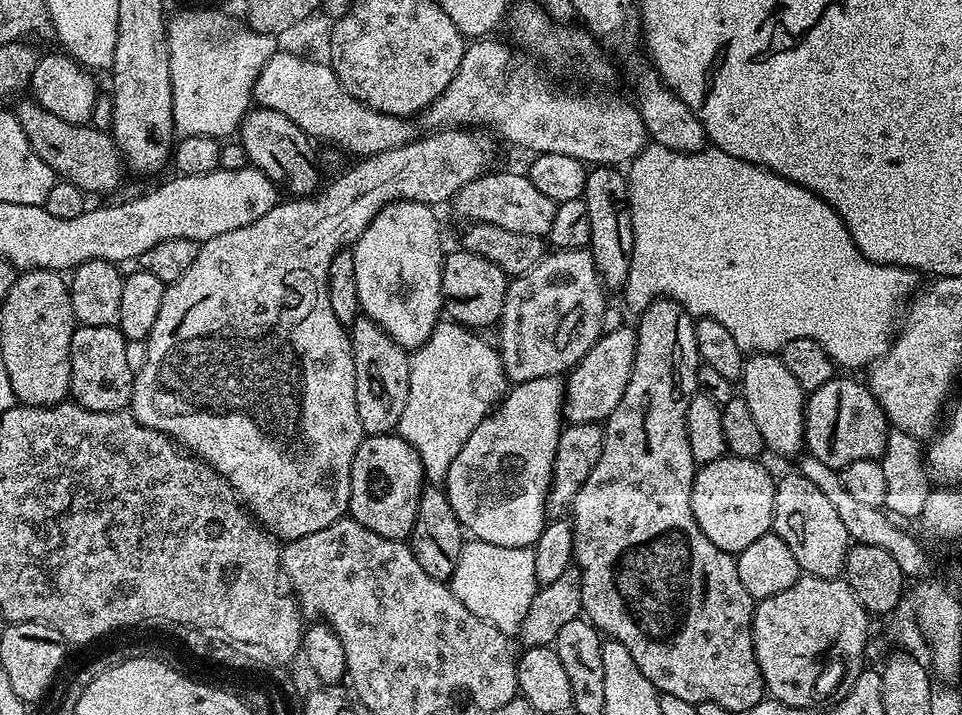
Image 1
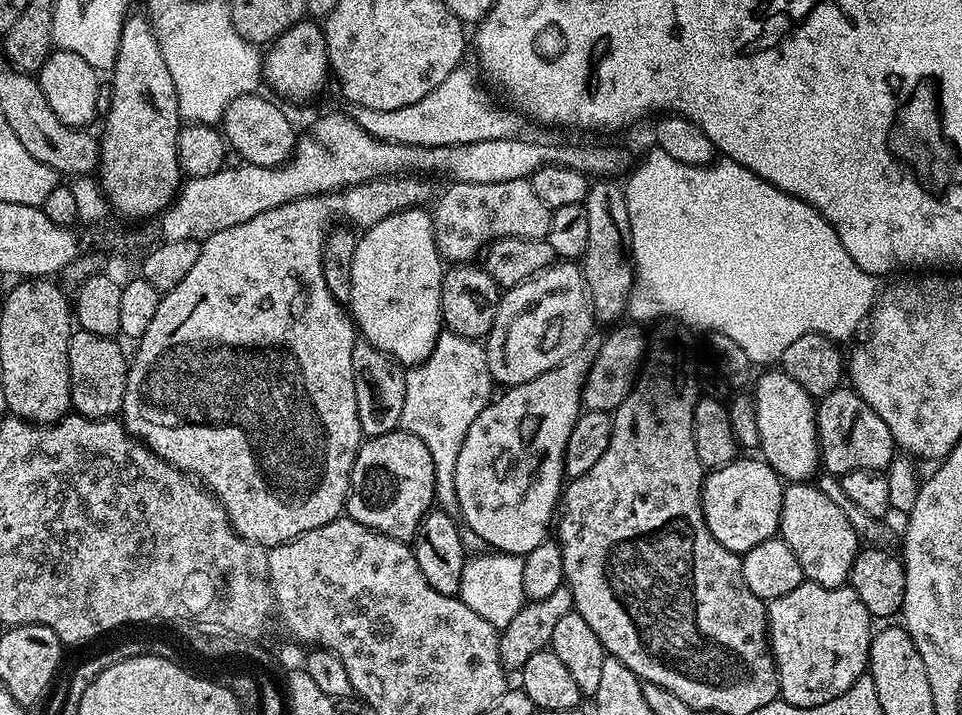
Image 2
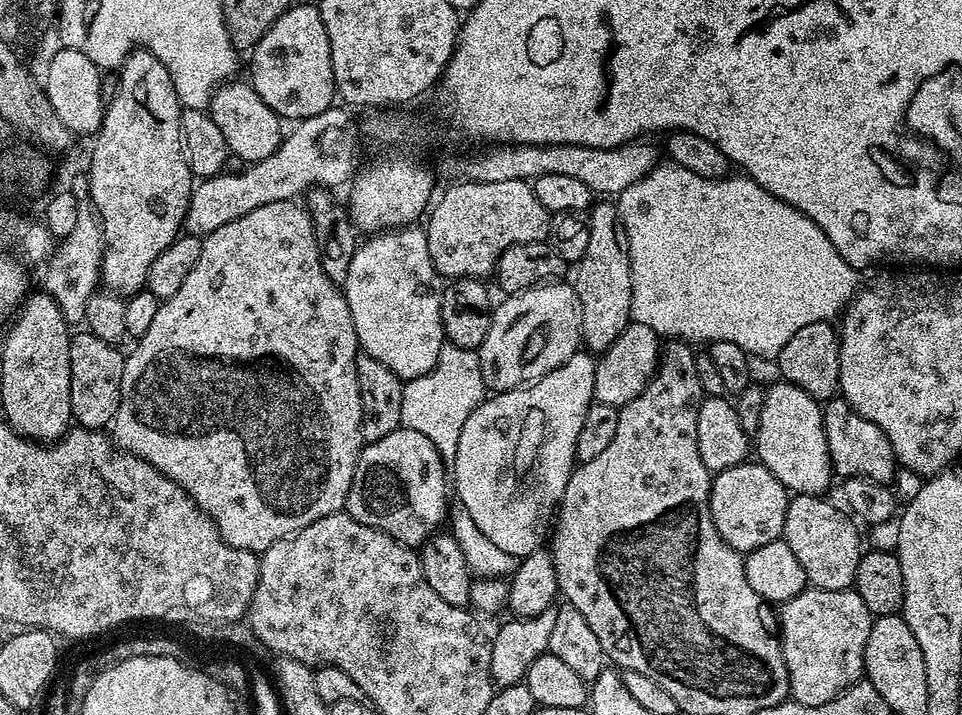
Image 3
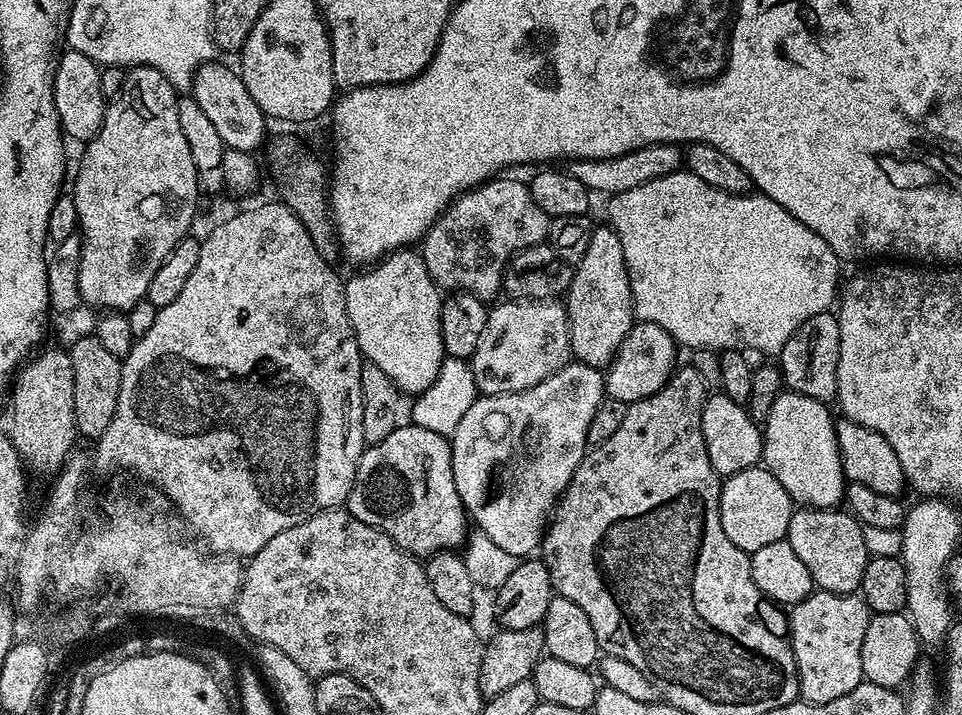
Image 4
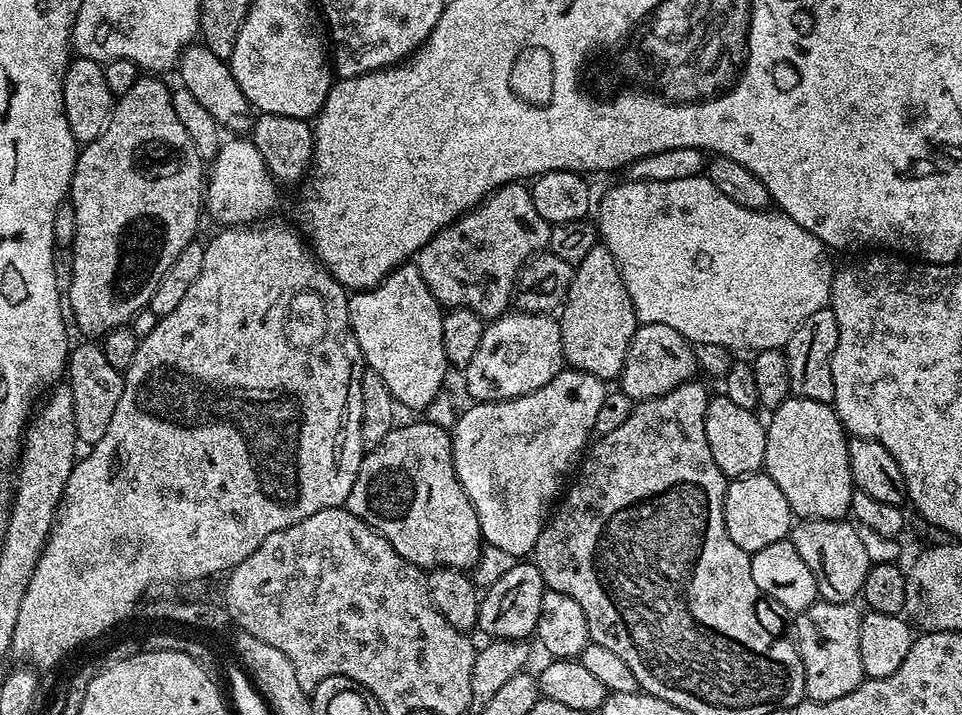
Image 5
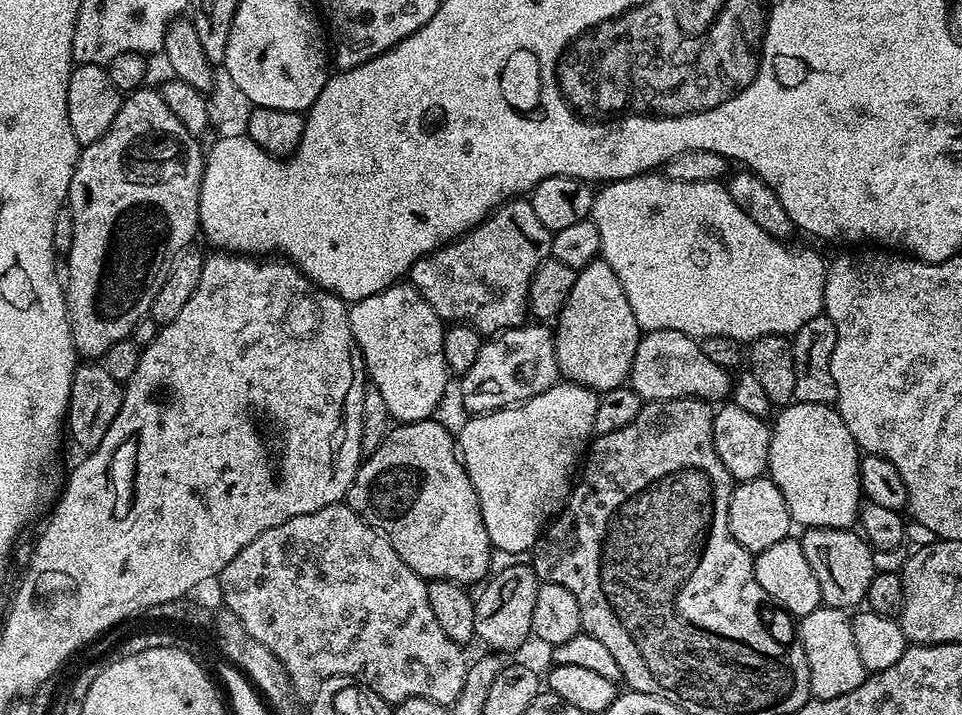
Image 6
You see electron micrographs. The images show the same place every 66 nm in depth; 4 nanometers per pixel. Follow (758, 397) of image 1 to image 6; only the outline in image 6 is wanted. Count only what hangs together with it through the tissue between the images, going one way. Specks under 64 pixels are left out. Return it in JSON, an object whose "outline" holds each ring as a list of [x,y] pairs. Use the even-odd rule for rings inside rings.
{"outline":[[[793,402],[775,413],[776,424],[771,425],[770,458],[767,475],[782,490],[786,506],[793,521],[801,529],[852,528],[857,523],[862,503],[860,491],[860,447],[854,442],[846,422],[842,422],[835,407],[826,404],[802,404]]]}

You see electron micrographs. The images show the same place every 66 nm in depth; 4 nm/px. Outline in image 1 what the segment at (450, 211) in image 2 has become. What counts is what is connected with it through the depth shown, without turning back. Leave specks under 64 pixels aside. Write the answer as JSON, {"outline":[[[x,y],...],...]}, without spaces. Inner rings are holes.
{"outline":[[[523,171],[520,172],[495,172],[479,176],[470,182],[455,197],[454,204],[460,207],[464,216],[469,216],[469,221],[477,224],[493,224],[502,226],[502,230],[518,230],[518,234],[534,234],[547,237],[551,224],[554,222],[554,210],[557,204],[546,194],[534,187],[534,182],[528,180]]]}

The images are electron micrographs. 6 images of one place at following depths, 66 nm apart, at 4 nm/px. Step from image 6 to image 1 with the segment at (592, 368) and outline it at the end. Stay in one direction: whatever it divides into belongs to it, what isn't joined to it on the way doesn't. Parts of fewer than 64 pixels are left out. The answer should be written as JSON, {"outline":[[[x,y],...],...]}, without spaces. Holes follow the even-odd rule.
{"outline":[[[596,166],[589,171],[582,199],[590,210],[590,242],[588,248],[605,289],[623,289],[630,274],[632,257],[632,219],[628,209],[628,182],[616,166]]]}

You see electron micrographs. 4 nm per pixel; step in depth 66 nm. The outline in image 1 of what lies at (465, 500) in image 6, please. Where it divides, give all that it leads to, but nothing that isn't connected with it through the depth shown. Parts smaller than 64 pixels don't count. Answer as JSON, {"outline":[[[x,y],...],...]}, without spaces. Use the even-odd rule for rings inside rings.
{"outline":[[[399,434],[365,435],[352,463],[352,497],[348,512],[351,519],[366,526],[366,530],[374,530],[374,534],[382,534],[382,538],[407,541],[412,534],[418,502],[425,486],[418,450],[414,450],[410,442],[406,442]]]}

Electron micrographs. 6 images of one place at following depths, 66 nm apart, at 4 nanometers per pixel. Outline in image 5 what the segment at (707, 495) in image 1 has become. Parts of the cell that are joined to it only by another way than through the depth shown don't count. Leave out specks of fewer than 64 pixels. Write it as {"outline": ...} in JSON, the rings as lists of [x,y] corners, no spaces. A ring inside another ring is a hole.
{"outline":[[[758,471],[728,480],[728,489],[724,491],[724,521],[726,534],[730,534],[734,546],[751,554],[773,542],[789,539],[794,517],[786,494],[763,471]]]}

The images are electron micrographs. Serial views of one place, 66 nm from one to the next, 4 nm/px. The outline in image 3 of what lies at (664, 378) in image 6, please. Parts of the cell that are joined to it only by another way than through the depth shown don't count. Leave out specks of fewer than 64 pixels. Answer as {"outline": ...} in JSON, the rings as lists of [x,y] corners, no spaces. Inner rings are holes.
{"outline":[[[630,322],[622,334],[605,352],[599,353],[594,370],[594,400],[597,404],[609,404],[623,408],[626,402],[634,402],[642,390],[646,390],[648,379],[656,373],[662,351],[661,337],[650,326]]]}

